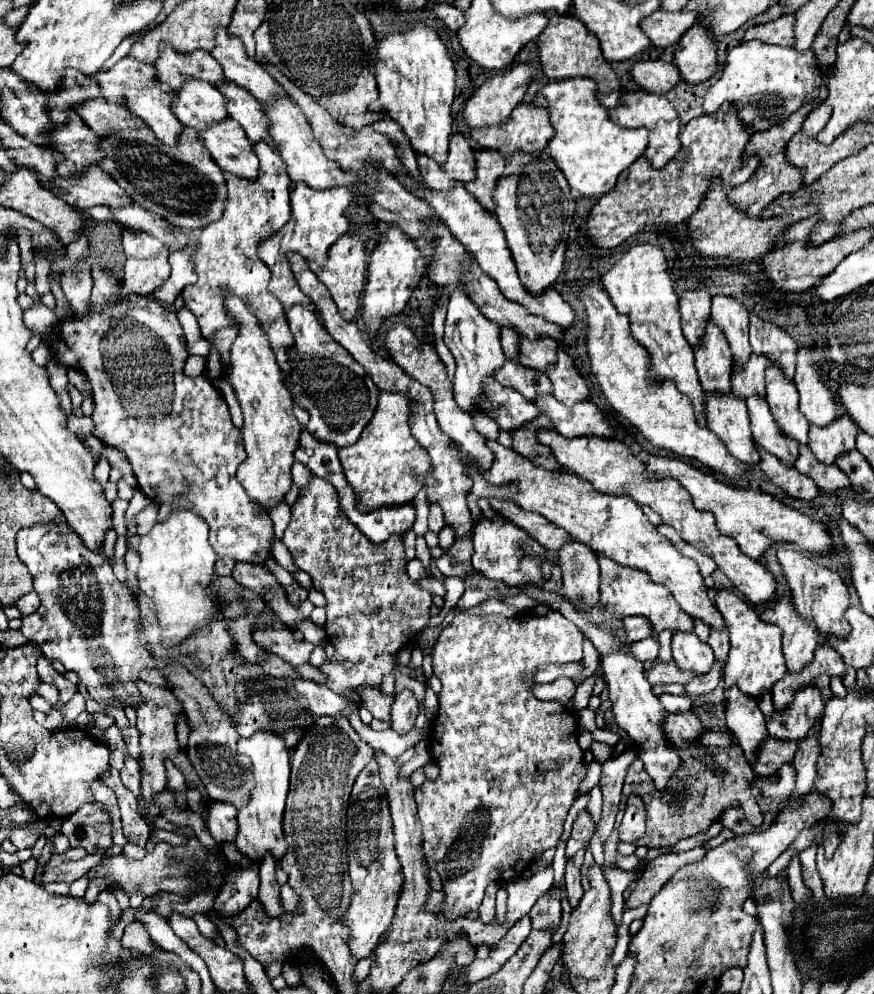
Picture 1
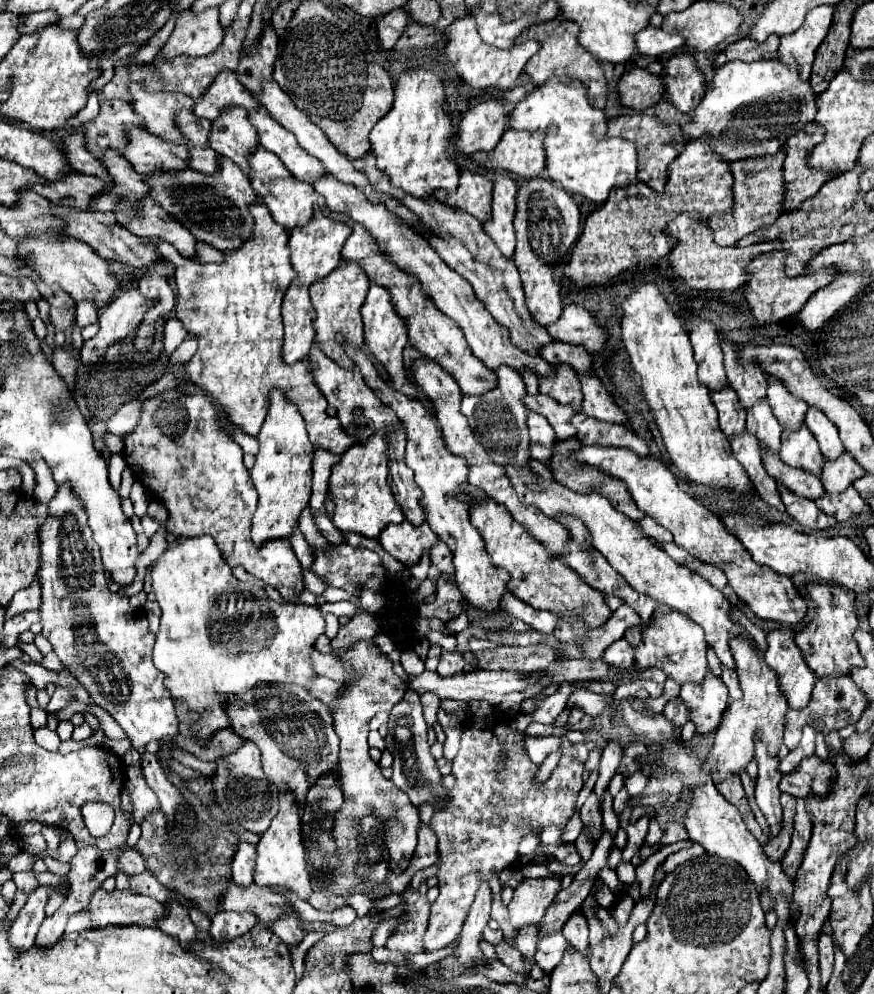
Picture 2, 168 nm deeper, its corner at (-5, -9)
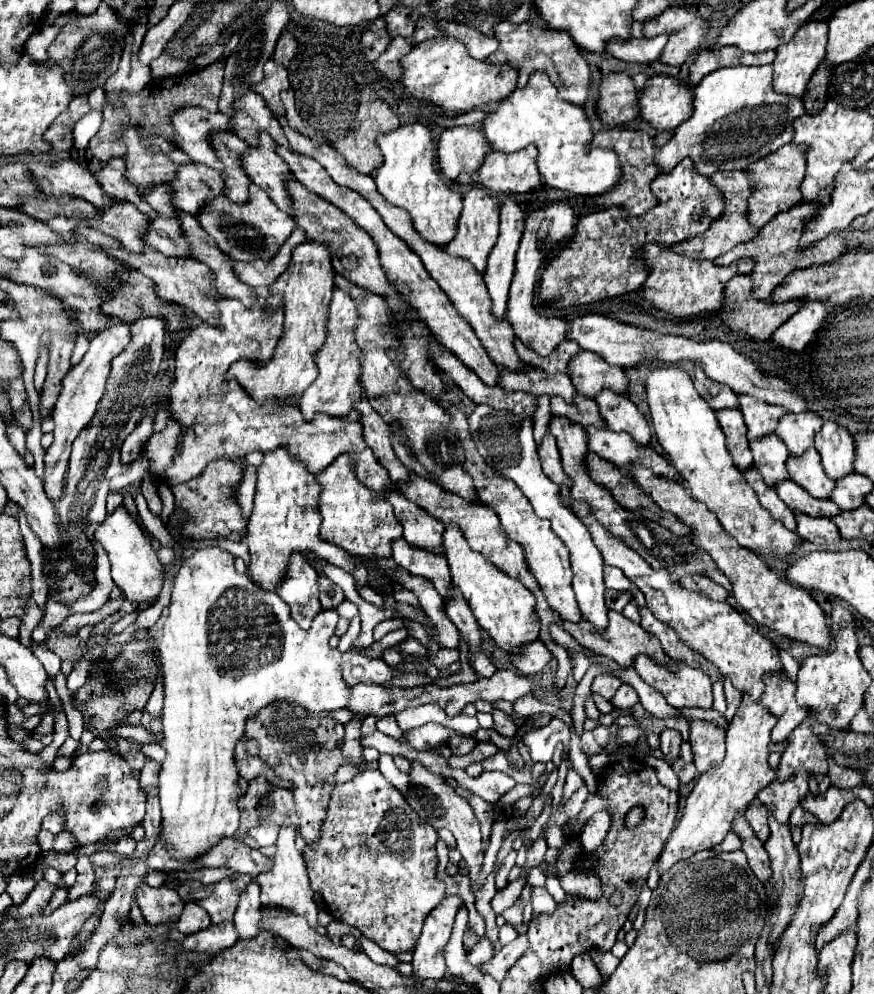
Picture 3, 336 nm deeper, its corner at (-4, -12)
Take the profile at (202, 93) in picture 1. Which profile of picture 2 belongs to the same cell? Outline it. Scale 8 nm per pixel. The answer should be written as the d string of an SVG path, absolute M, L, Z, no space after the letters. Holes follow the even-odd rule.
M228 109L226 115L212 121L210 145L216 153L230 157L244 173L250 173L248 155L258 147L258 133L248 121L248 111Z

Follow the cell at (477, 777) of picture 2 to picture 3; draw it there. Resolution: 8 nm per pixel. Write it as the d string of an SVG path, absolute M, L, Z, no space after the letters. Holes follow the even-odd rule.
M447 896L425 920L421 938L413 950L413 968L417 978L443 978L445 958L443 950L451 936L451 924L461 908L461 896Z

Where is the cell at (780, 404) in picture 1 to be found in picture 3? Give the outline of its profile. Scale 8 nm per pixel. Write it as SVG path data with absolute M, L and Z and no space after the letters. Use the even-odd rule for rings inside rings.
M813 446L807 448L801 456L789 454L787 470L789 470L789 478L801 484L801 488L805 488L811 496L829 498L829 492L833 490L835 480L831 480L825 474L821 466L821 456Z

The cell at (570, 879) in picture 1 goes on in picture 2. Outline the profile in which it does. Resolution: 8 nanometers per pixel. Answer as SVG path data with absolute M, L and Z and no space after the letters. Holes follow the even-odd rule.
M572 915L568 923L562 929L566 941L578 951L586 953L588 951L588 921L582 915Z

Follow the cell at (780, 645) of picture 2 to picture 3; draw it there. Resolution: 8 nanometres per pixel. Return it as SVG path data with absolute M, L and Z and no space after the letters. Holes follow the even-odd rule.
M785 670L767 672L763 680L765 680L765 692L761 696L761 702L769 708L769 712L779 716L779 722L775 724L771 736L773 736L773 742L783 742L785 736L789 736L789 732L793 732L793 728L797 728L801 720L805 720L805 716L809 714L809 708L803 708L797 704L795 700L797 684L791 682Z

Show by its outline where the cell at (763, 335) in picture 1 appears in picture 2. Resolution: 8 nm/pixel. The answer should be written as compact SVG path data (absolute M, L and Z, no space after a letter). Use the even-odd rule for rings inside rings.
M768 377L768 401L782 427L800 429L804 425L808 405L804 401L794 399L794 395L790 395L788 389L772 377Z

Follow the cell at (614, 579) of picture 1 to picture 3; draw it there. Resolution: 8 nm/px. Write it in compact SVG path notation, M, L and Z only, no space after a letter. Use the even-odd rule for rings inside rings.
M639 654L633 660L633 668L647 684L657 688L671 706L711 708L713 704L711 680L699 668L693 668L679 660L675 662L677 670L671 670L669 666L657 664L645 654Z

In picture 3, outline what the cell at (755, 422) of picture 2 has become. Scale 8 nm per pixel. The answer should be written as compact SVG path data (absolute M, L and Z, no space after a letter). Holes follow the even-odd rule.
M775 432L761 436L757 440L751 440L749 448L753 452L755 466L761 470L763 480L769 486L777 484L777 480L789 478L787 468L785 468L785 460L789 456L789 450L787 450L785 442Z

